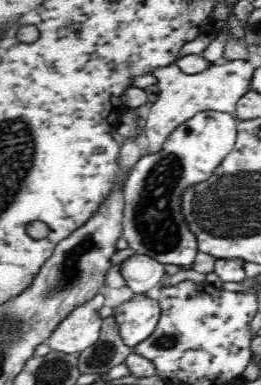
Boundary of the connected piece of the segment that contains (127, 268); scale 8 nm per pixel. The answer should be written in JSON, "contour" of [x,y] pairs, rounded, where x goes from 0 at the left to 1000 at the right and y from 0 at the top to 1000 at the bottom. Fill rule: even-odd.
{"contour":[[[544,662],[494,665],[456,694],[483,743],[525,766],[602,745],[640,714],[625,686]]]}

